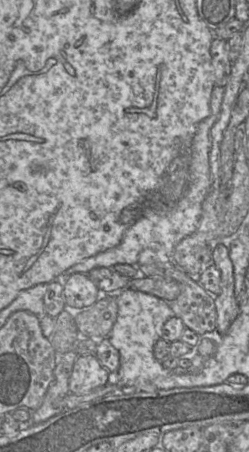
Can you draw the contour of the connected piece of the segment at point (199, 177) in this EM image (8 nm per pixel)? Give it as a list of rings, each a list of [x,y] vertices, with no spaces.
[[[215,86],[210,101],[210,115],[201,121],[193,137],[191,145],[191,162],[189,166],[188,187],[183,197],[172,204],[156,205],[147,208],[138,220],[125,233],[121,242],[95,256],[89,257],[67,269],[61,281],[74,273],[87,274],[94,268],[109,268],[116,264],[140,266],[172,260],[175,247],[187,236],[194,233],[198,227],[202,213],[202,204],[211,188],[211,170],[209,154],[211,149],[210,130],[221,112],[225,87]]]

